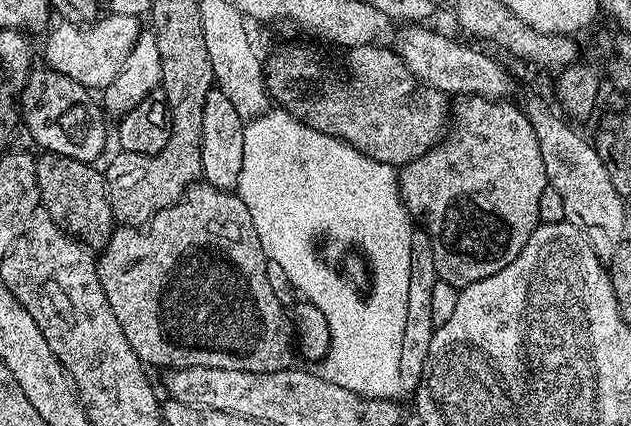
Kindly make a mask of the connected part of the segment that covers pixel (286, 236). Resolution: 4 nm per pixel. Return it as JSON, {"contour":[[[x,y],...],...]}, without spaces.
{"contour":[[[270,110],[245,125],[243,170],[239,174],[235,191],[255,222],[255,234],[259,234],[265,259],[279,262],[286,270],[287,277],[294,283],[294,289],[298,294],[308,303],[323,310],[329,327],[329,352],[325,359],[320,361],[319,368],[325,379],[335,382],[335,386],[343,386],[343,390],[351,390],[359,396],[366,396],[368,400],[392,400],[402,395],[399,382],[399,353],[403,342],[403,329],[407,322],[407,285],[411,279],[411,234],[415,230],[415,221],[405,208],[405,203],[401,201],[401,191],[397,185],[398,175],[398,169],[394,165],[375,162],[375,158],[367,158],[367,154],[363,154],[350,144],[345,144],[314,128],[308,128],[284,110]]]}

